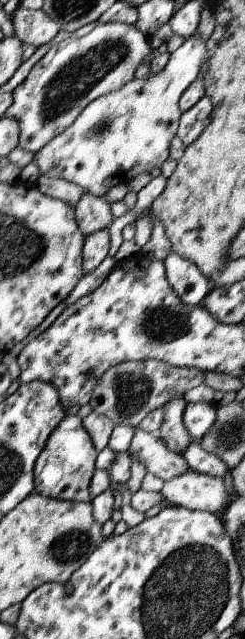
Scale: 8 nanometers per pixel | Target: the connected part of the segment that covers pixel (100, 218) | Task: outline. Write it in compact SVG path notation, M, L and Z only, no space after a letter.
M85 192L75 208L77 222L85 238L107 228L113 221L109 203L105 199L99 199L96 194Z

